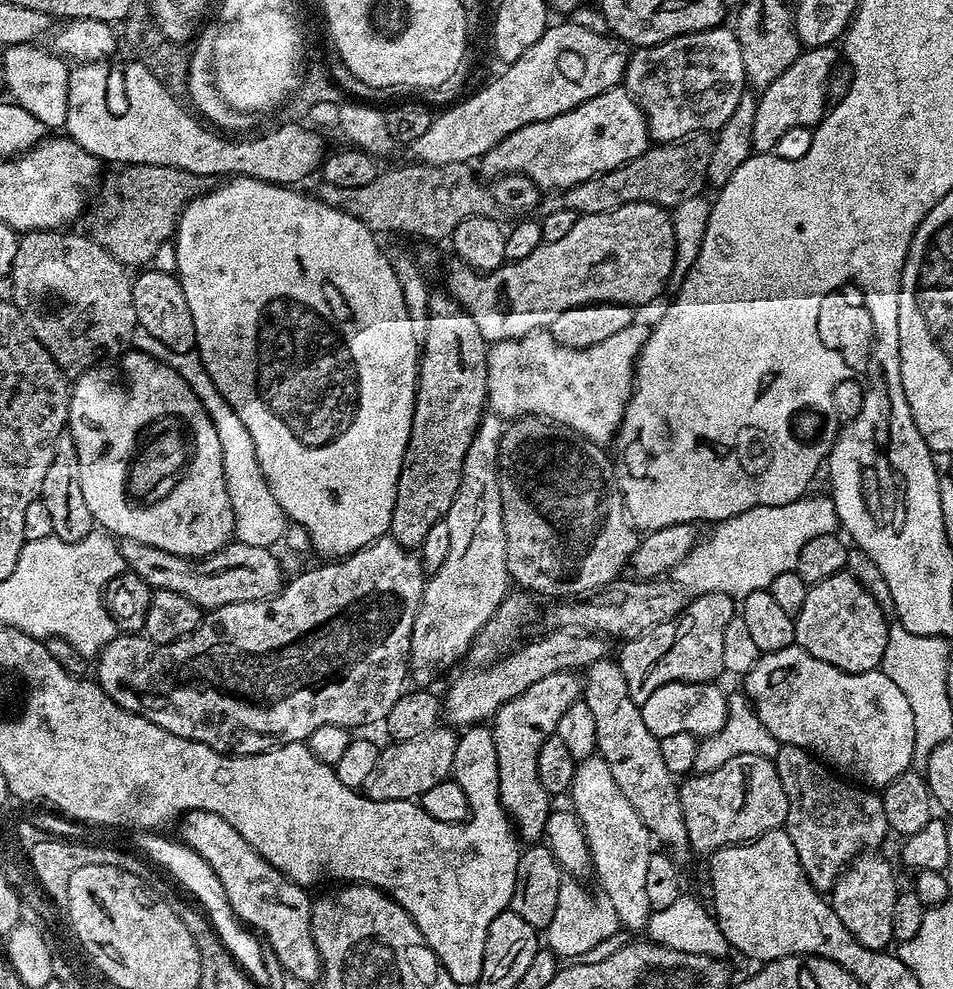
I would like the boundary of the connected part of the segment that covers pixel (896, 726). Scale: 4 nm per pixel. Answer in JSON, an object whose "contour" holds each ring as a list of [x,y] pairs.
{"contour":[[[793,646],[763,653],[760,661],[744,673],[742,683],[742,691],[752,704],[757,718],[762,726],[766,726],[766,730],[770,730],[775,740],[805,748],[857,785],[883,790],[887,784],[894,782],[894,778],[913,767],[916,737],[914,714],[910,710],[910,702],[906,702],[906,694],[902,694],[902,690],[898,690],[898,686],[894,686],[894,682],[890,682],[882,670],[843,672],[830,666],[830,662],[814,658],[804,648]]]}

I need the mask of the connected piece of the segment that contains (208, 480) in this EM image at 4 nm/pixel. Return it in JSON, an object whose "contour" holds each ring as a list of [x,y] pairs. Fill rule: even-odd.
{"contour":[[[134,350],[134,358],[136,358],[136,370],[128,370],[126,375],[122,377],[130,378],[132,374],[136,374],[134,396],[140,396],[140,400],[134,408],[128,408],[128,412],[124,412],[124,414],[104,414],[104,418],[68,418],[67,431],[71,432],[74,438],[74,446],[78,450],[78,471],[82,474],[82,498],[86,498],[86,506],[90,506],[93,521],[113,537],[120,540],[146,542],[146,546],[158,546],[158,550],[170,550],[170,554],[178,554],[189,558],[208,556],[211,552],[217,552],[218,549],[223,548],[234,536],[234,510],[230,506],[230,494],[226,490],[226,474],[222,464],[222,442],[218,442],[214,422],[210,422],[206,410],[202,410],[202,402],[198,402],[194,390],[190,390],[190,386],[177,372],[170,370],[170,366],[166,366],[161,360],[155,360],[145,352]],[[160,412],[180,412],[180,416],[188,416],[188,424],[192,426],[192,432],[196,432],[196,444],[200,444],[200,464],[192,464],[192,468],[186,468],[186,470],[172,470],[172,472],[182,472],[186,480],[184,480],[184,484],[180,484],[180,488],[176,488],[176,492],[172,492],[172,496],[168,496],[168,500],[164,500],[164,504],[156,504],[156,508],[128,508],[128,504],[124,504],[124,492],[120,492],[120,484],[124,484],[124,460],[128,460],[128,448],[132,448],[132,436],[136,436],[136,428],[140,428],[140,424],[144,424],[144,420],[148,420],[148,416],[160,416]]]}

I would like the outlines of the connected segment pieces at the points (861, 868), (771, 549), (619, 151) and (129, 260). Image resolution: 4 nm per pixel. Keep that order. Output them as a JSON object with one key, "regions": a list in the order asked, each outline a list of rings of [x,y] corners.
{"regions":[[[[869,850],[852,859],[851,864],[841,872],[836,885],[832,887],[830,903],[842,926],[850,930],[850,934],[858,943],[867,948],[884,950],[893,943],[894,902],[898,885],[891,866],[876,855],[880,854]]],[[[805,494],[800,499],[782,506],[762,504],[759,508],[751,508],[742,514],[719,521],[713,527],[716,529],[705,540],[703,537],[697,542],[690,550],[690,554],[686,554],[686,558],[682,558],[682,562],[678,562],[678,566],[672,569],[671,579],[689,594],[717,592],[733,598],[743,598],[755,592],[765,591],[772,585],[774,578],[778,578],[778,574],[786,574],[795,569],[798,554],[802,554],[806,542],[822,534],[833,534],[837,531],[840,520],[831,495],[812,495]]],[[[617,86],[554,118],[514,130],[480,157],[478,172],[484,178],[522,174],[542,190],[563,190],[638,158],[649,146],[646,113],[627,88]]],[[[124,164],[117,176],[112,176],[99,189],[100,205],[96,212],[89,211],[87,235],[95,242],[101,244],[114,259],[129,269],[139,269],[141,266],[151,265],[154,258],[154,250],[158,246],[169,243],[176,235],[176,226],[180,222],[180,216],[192,200],[205,196],[214,187],[213,177],[202,174],[190,173],[186,169],[178,169],[168,165]]]]}

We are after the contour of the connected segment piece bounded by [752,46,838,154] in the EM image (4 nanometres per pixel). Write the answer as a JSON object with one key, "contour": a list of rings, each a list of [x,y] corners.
{"contour":[[[835,47],[810,48],[801,51],[799,58],[792,63],[790,70],[782,74],[770,86],[759,93],[754,114],[754,134],[752,146],[757,153],[768,154],[791,128],[808,128],[820,123],[826,115],[824,95],[828,92],[828,79],[832,76],[832,67],[838,60]]]}

